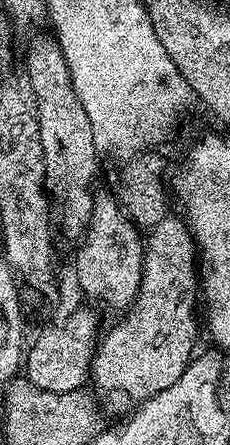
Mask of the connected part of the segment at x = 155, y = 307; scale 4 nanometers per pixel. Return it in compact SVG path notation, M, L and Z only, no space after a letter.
M166 215L150 228L146 236L143 255L142 280L138 289L138 297L128 311L120 318L117 327L110 329L102 336L96 346L91 361L90 380L92 384L105 392L123 399L140 403L150 396L155 396L167 389L190 363L190 348L199 337L195 305L199 303L199 282L197 266L197 248L194 238L182 220L176 216Z

